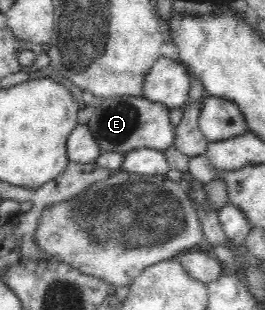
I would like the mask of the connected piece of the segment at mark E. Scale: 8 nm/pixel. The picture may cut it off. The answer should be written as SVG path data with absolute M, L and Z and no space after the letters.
M116 96L102 100L102 108L96 110L88 124L101 152L128 153L146 147L166 152L174 146L175 128L170 123L170 109L166 105L150 102L142 96Z

